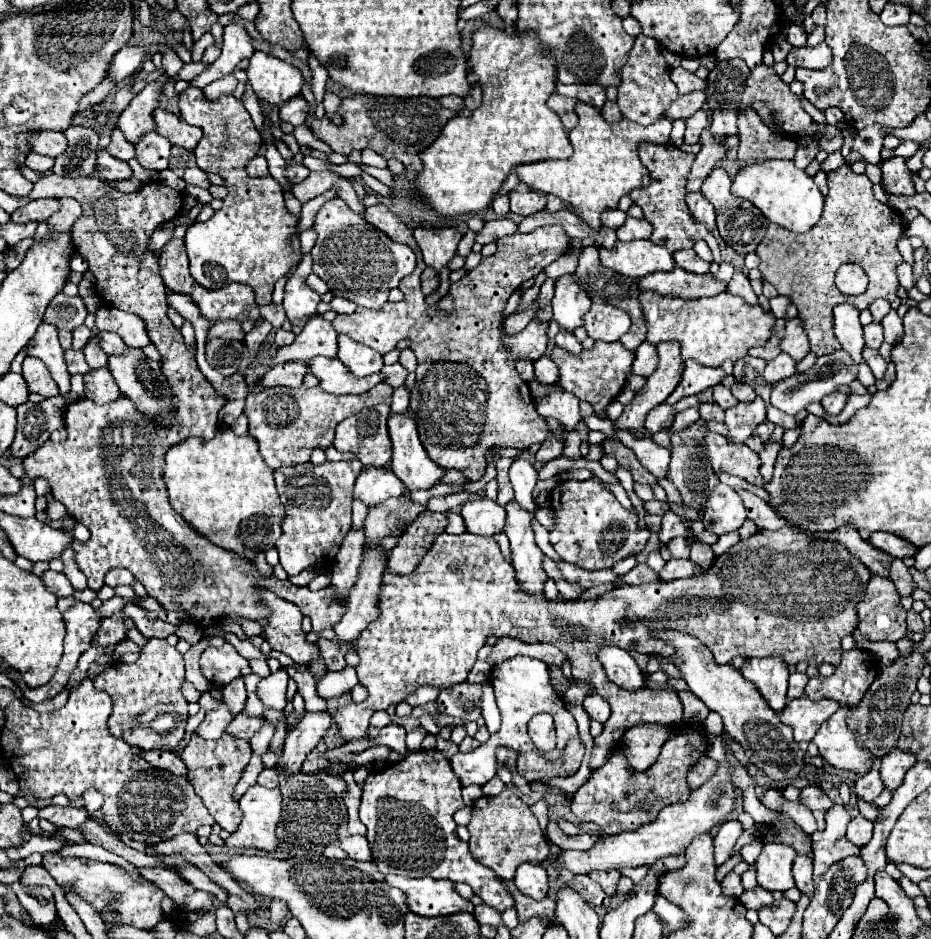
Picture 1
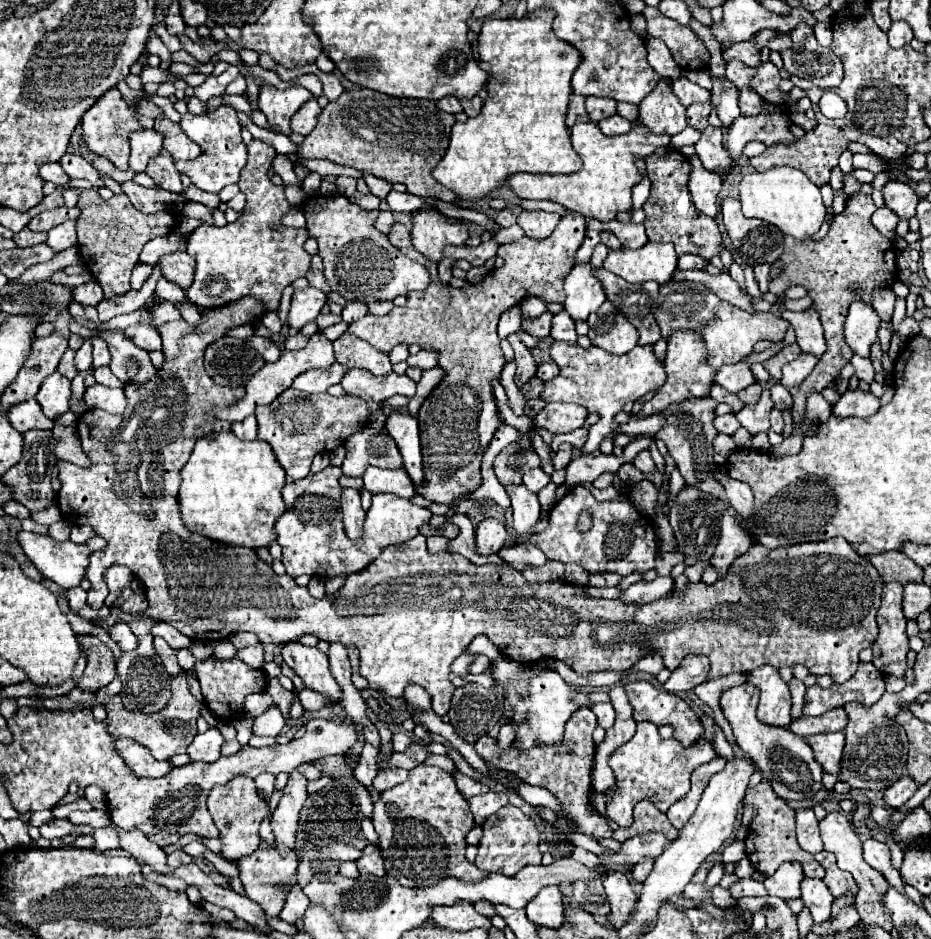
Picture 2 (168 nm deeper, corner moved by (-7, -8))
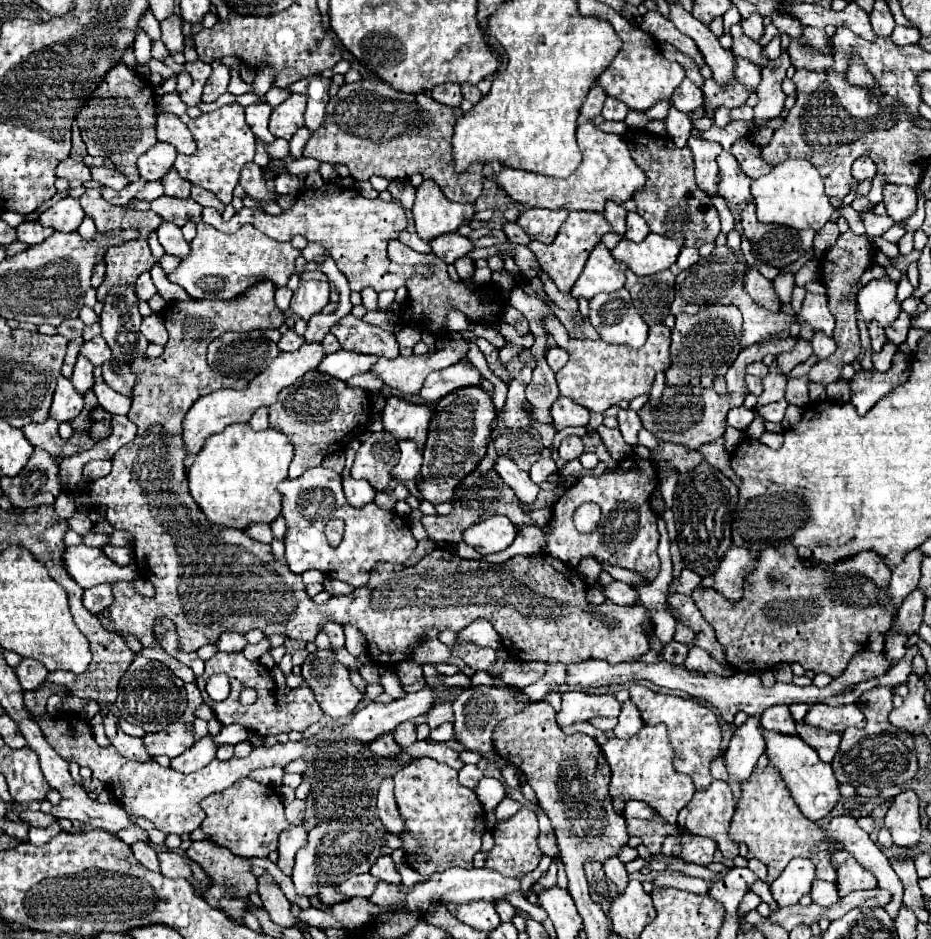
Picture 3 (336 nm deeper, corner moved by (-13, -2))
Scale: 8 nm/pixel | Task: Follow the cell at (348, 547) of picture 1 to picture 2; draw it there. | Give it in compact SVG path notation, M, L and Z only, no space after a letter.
M346 488L342 492L342 512L344 512L344 528L346 536L352 540L360 540L364 532L366 512L360 506L360 492L354 488Z

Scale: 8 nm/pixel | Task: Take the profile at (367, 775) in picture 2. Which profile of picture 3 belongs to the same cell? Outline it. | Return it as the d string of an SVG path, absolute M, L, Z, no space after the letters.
M384 778L378 792L378 814L390 834L400 836L404 832L404 818L398 812L398 804L392 794L392 778Z

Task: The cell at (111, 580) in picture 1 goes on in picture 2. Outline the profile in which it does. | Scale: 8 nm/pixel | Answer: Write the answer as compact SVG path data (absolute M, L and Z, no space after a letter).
M116 564L116 566L110 566L110 568L106 570L104 580L106 580L108 588L110 588L110 594L108 594L108 598L106 598L106 606L112 606L114 600L116 600L116 596L132 582L132 572L130 572L126 566L118 566L118 564Z

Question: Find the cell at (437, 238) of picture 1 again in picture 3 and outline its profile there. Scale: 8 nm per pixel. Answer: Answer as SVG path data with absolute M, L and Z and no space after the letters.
M424 180L416 186L412 214L418 236L424 242L430 242L432 238L456 232L460 224L466 224L474 216L474 206L450 202L436 182Z

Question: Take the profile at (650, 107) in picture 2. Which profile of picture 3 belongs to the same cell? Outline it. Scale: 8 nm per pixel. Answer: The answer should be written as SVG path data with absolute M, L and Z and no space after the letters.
M670 108L668 116L666 116L666 130L668 130L668 136L672 138L672 142L678 148L684 148L690 132L692 132L692 122L690 122L688 114L684 114L676 108Z

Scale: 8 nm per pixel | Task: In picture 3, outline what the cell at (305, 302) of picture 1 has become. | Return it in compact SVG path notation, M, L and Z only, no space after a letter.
M318 280L300 282L300 286L294 290L290 308L302 320L308 320L310 316L318 314L328 304L328 296L330 296L328 282L318 282Z

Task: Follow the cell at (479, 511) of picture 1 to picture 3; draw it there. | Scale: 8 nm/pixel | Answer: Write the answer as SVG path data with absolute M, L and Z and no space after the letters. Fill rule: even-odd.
M492 516L470 526L464 532L464 542L480 554L492 554L506 550L516 538L516 526L506 516ZM484 550L484 552L482 552Z

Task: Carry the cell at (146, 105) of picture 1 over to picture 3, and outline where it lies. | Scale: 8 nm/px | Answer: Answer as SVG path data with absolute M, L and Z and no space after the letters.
M158 142L152 150L148 150L146 154L142 154L138 158L140 178L144 178L146 182L164 178L168 174L168 170L172 168L174 160L176 160L174 146L168 146L166 142Z

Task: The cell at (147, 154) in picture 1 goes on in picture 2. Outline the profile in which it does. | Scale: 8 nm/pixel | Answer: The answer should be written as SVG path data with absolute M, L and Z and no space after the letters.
M160 152L160 156L154 156L148 162L146 174L156 182L156 186L168 190L168 192L182 192L182 182L180 182L180 172L174 166L174 160L168 156L168 152Z

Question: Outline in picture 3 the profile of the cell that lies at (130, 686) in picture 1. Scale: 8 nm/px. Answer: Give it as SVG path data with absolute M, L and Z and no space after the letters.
M190 682L190 684L186 684L186 692L188 692L188 708L186 708L184 716L178 718L178 722L170 724L168 730L164 730L164 732L142 736L142 742L150 756L166 754L168 758L176 758L178 754L182 754L190 746L194 746L194 742L204 738L204 734L210 734L208 722L194 716L194 710L204 702L198 686L194 682Z

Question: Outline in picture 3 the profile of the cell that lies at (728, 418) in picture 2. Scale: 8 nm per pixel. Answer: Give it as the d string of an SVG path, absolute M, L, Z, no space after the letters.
M744 406L734 408L734 410L728 412L728 426L736 428L736 430L746 430L752 420L754 420L754 412L744 408Z

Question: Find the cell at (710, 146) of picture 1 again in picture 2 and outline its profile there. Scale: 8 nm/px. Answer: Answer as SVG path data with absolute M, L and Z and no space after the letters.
M764 104L762 112L754 118L736 118L728 128L726 150L730 154L730 166L736 166L744 146L750 140L760 140L766 146L776 144L794 144L796 136L790 132L790 118L782 108Z

